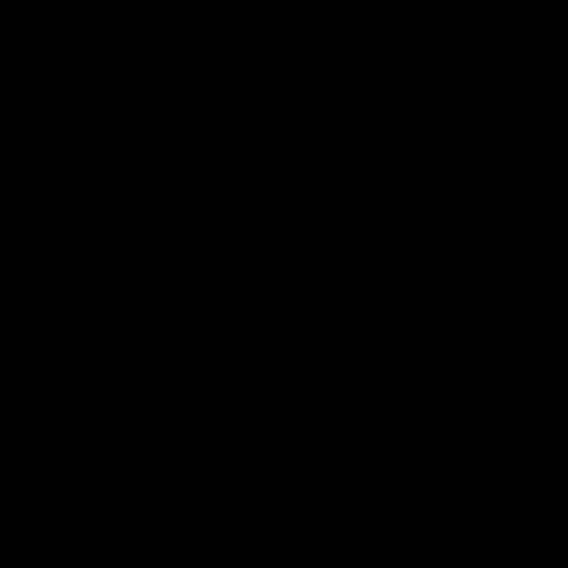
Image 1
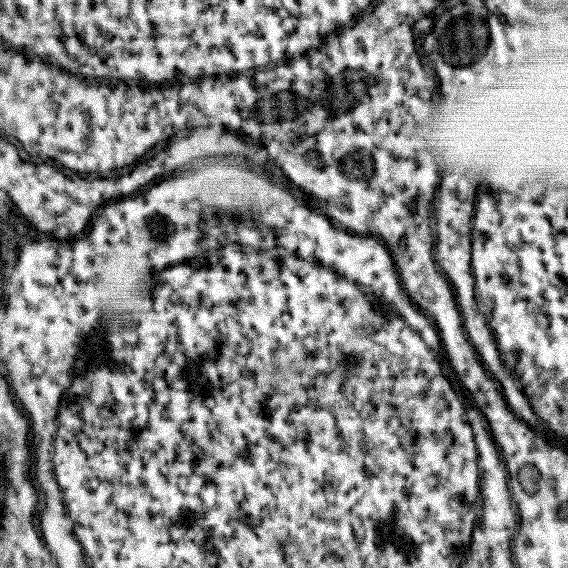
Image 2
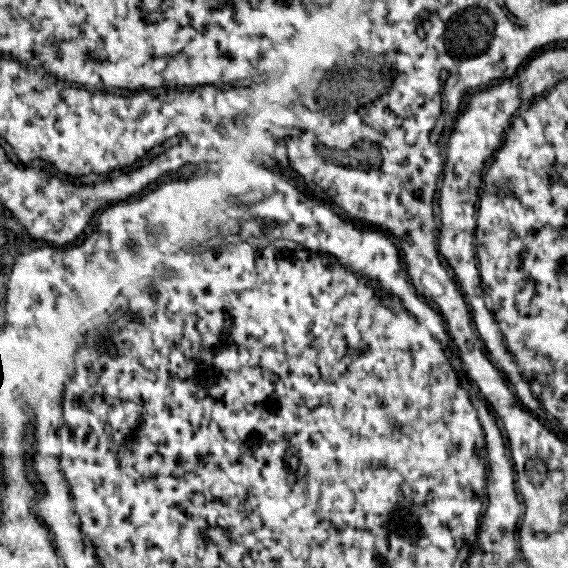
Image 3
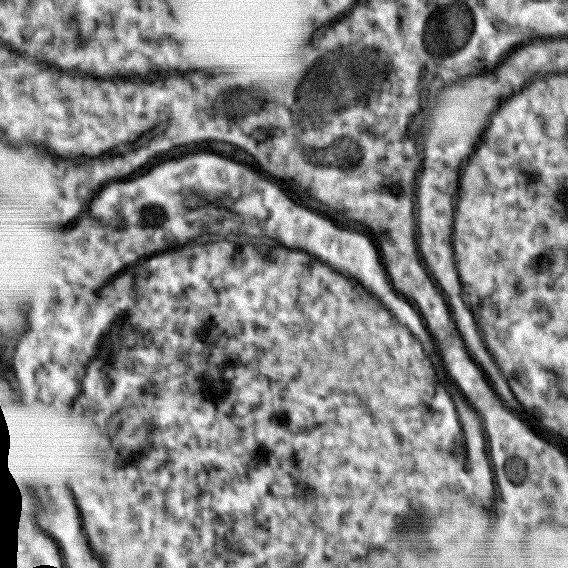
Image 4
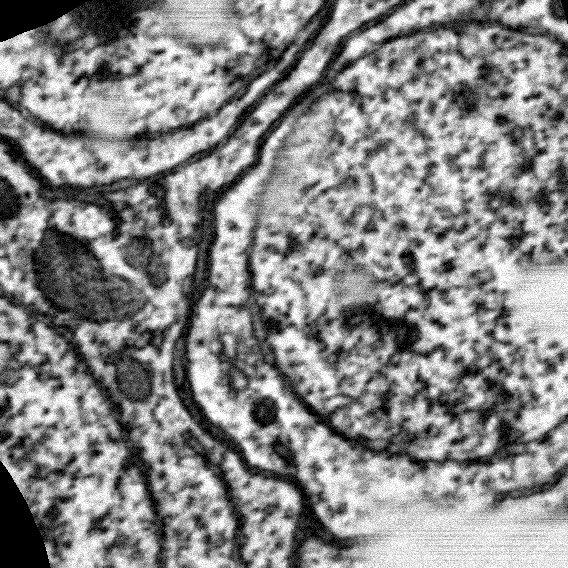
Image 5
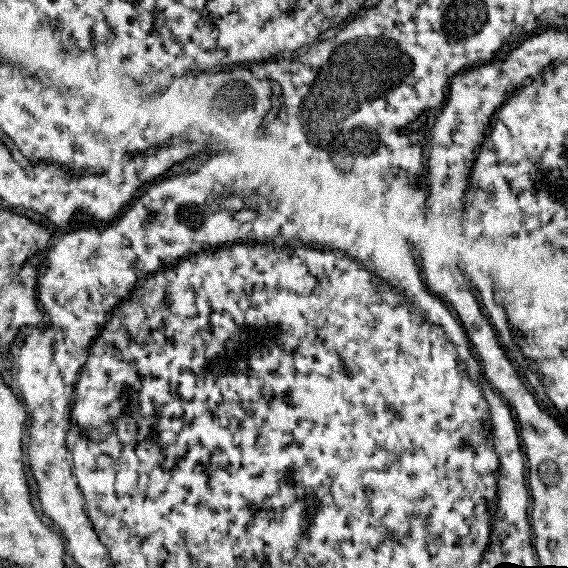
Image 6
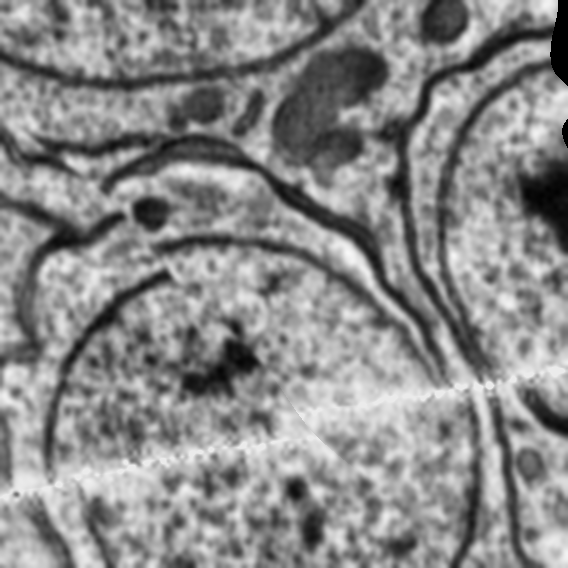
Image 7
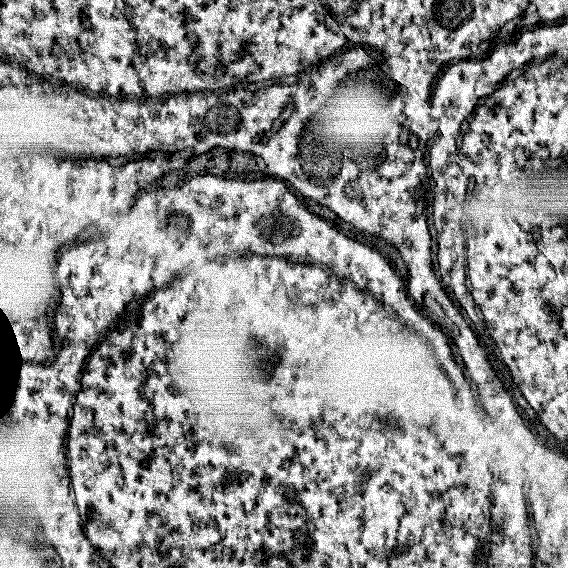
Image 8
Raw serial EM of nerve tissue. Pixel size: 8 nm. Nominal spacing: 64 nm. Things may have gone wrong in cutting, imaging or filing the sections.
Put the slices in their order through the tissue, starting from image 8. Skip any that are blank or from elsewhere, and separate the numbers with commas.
8, 7, 6, 5, 4, 3, 2

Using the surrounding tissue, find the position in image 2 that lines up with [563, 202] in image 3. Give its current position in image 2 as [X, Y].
[557, 209]

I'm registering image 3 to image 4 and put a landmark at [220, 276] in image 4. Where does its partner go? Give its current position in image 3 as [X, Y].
[241, 278]

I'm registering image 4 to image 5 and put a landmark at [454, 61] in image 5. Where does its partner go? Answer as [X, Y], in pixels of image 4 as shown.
[453, 527]

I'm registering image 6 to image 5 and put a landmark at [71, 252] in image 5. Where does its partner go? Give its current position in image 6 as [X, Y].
[384, 80]

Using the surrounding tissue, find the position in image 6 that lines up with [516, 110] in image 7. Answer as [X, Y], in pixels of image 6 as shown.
[538, 103]

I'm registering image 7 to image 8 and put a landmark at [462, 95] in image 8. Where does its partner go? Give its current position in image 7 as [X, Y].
[456, 103]

